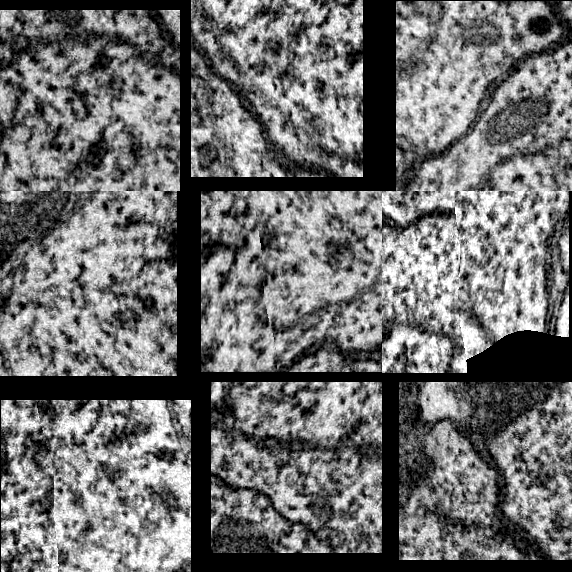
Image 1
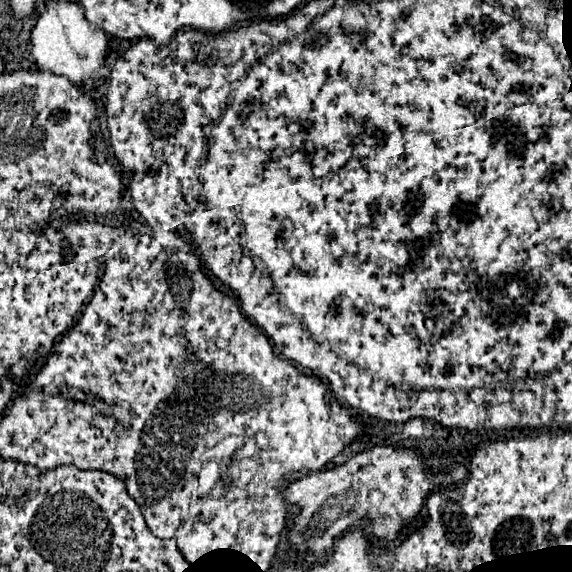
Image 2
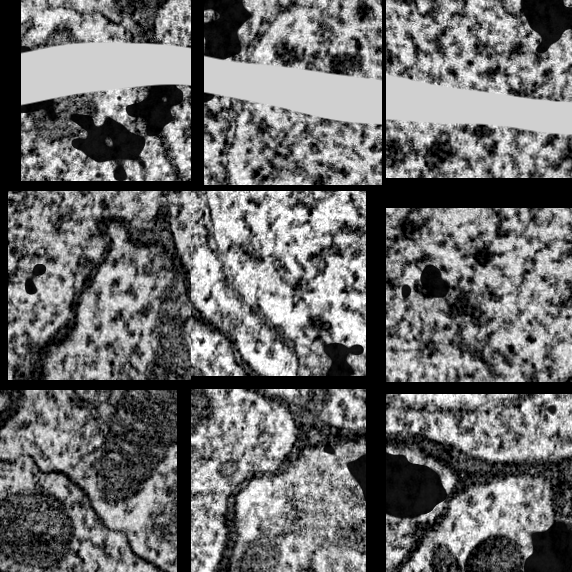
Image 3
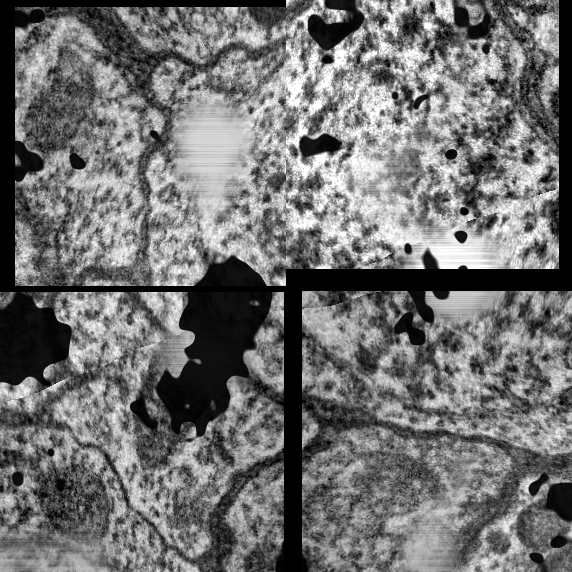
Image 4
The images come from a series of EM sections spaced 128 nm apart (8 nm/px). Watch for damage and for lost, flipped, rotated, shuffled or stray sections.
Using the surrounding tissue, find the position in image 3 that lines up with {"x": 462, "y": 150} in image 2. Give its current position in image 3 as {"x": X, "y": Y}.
{"x": 451, "y": 148}

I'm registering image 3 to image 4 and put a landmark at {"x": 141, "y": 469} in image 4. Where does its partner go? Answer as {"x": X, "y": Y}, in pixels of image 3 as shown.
{"x": 116, "y": 482}

